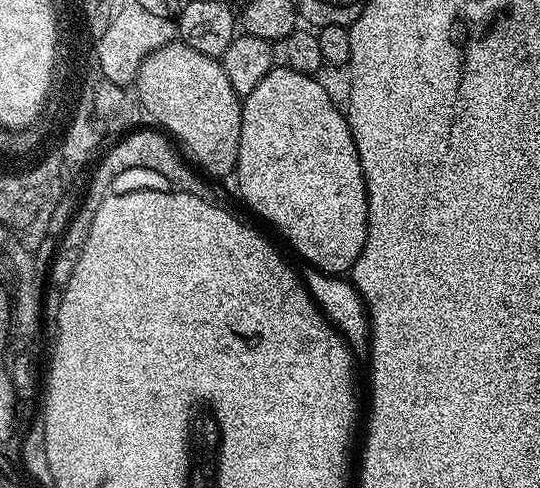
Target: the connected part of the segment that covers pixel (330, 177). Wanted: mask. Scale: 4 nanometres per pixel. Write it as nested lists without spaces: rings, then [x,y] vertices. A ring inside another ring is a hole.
[[[283,64],[269,70],[263,80],[255,88],[255,92],[244,95],[241,104],[241,135],[239,136],[239,156],[237,157],[237,168],[235,179],[237,186],[241,189],[241,198],[261,218],[266,218],[287,241],[293,245],[293,250],[301,258],[306,258],[310,267],[316,268],[329,275],[345,276],[350,273],[359,260],[359,256],[365,247],[367,240],[367,224],[369,223],[369,205],[367,204],[367,192],[365,191],[365,177],[359,160],[359,152],[355,148],[355,140],[351,136],[349,119],[339,107],[333,103],[331,95],[325,91],[325,86],[312,74],[288,70]]]

